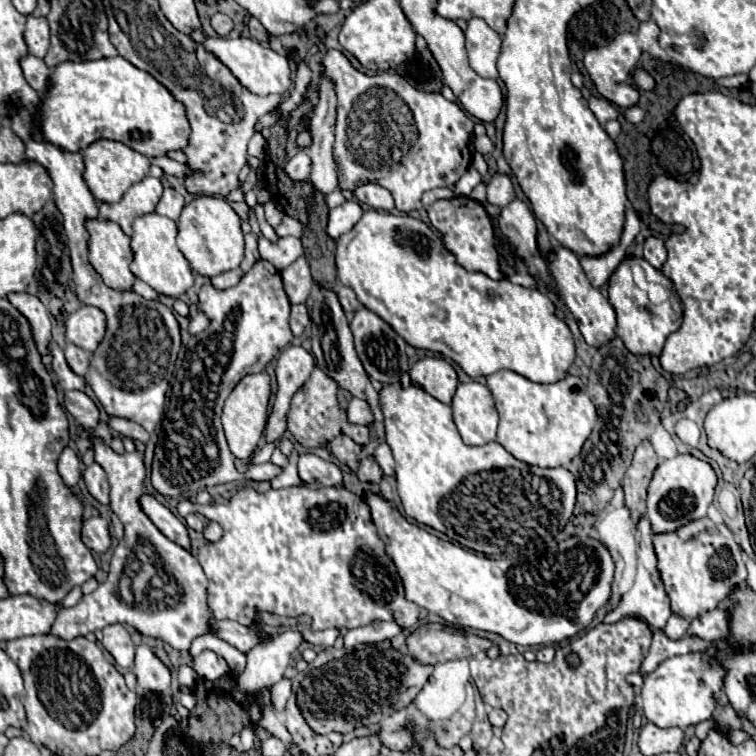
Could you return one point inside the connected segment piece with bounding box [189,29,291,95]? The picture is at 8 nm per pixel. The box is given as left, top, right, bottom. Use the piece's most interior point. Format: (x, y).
(260, 69)

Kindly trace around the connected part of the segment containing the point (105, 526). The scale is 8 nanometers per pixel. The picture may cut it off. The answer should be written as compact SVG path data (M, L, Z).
M89 517L83 519L81 525L81 539L83 543L97 553L105 553L111 545L111 535L109 535L109 521L103 517Z

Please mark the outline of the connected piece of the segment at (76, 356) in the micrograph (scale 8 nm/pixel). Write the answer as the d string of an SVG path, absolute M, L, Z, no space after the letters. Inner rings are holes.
M71 343L65 345L65 359L67 359L71 371L75 371L77 375L85 375L87 373L89 355L83 349L79 349L77 345L71 345Z

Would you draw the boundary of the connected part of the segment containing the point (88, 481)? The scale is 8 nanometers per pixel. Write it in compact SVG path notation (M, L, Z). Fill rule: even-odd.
M93 463L85 469L83 473L85 485L89 489L89 493L101 503L101 505L109 505L109 483L107 483L107 475L101 469L101 465Z

